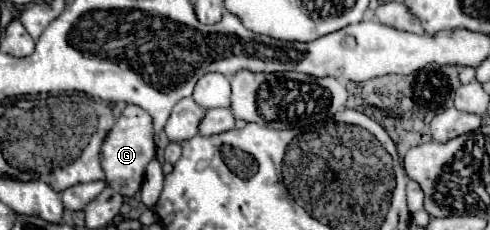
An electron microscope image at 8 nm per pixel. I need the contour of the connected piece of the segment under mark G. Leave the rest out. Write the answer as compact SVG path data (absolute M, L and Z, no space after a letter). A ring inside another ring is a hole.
M129 104L121 112L115 126L107 134L107 138L101 146L101 166L105 170L107 184L113 190L119 190L119 194L133 196L135 192L139 192L139 188L143 184L143 178L145 178L145 168L157 156L157 146L155 146L153 136L155 136L155 132L153 132L151 116L135 104Z

